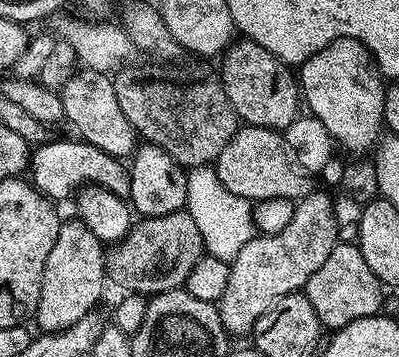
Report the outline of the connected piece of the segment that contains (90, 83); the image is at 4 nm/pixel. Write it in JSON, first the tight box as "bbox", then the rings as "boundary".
{"bbox":[59,69,139,160],"boundary":[[[82,69],[59,93],[62,98],[63,115],[78,131],[76,133],[80,139],[122,160],[134,155],[139,144],[135,127],[122,113],[121,106],[118,105],[115,83],[106,73]]]}

